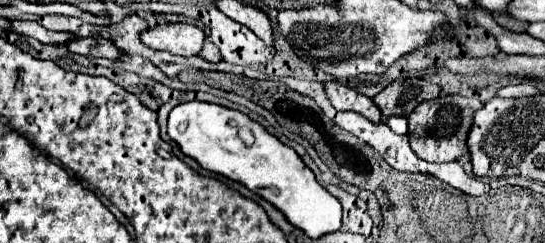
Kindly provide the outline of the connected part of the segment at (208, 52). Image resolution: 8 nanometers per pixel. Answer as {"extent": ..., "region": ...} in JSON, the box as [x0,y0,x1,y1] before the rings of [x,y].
{"extent":[201,41,221,63],"region":[[[211,41],[205,43],[205,47],[201,51],[201,57],[207,59],[207,61],[211,61],[211,63],[219,63],[221,61],[221,53],[219,53],[219,49]]]}

